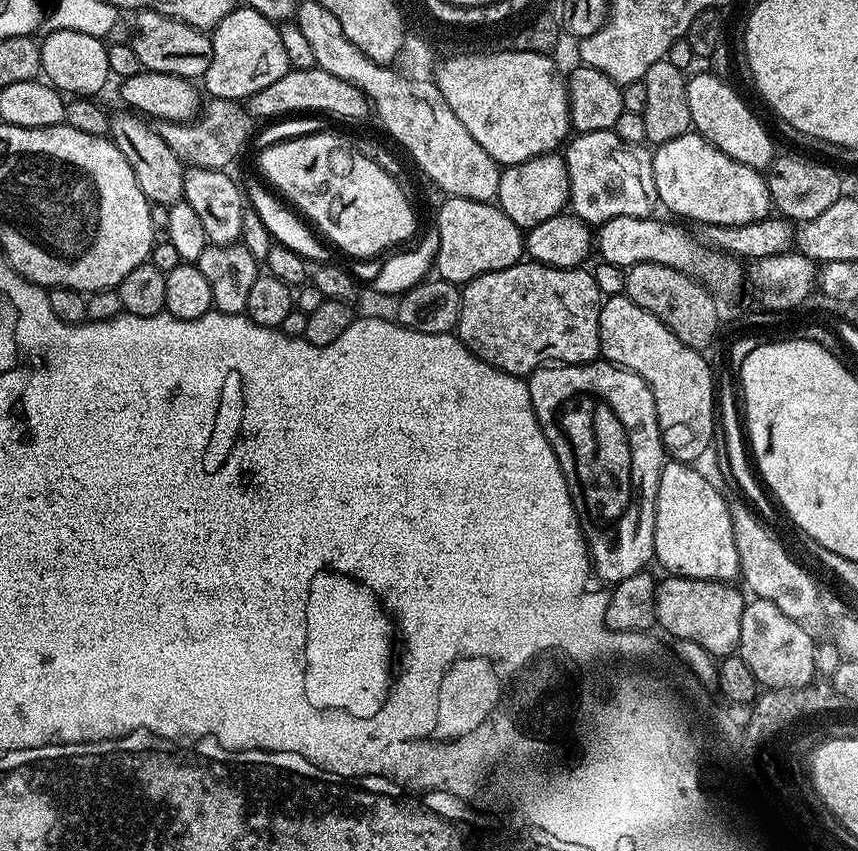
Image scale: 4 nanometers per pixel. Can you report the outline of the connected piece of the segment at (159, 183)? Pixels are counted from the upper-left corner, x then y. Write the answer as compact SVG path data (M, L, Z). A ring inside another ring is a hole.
M136 114L128 115L132 116L111 117L112 143L118 146L118 150L122 150L122 158L130 162L130 170L134 170L134 178L138 178L138 186L142 186L142 194L146 194L151 203L169 206L176 204L184 195L185 165L181 164L174 150L170 150L170 146L166 146L166 142L158 138L158 134L147 119Z

